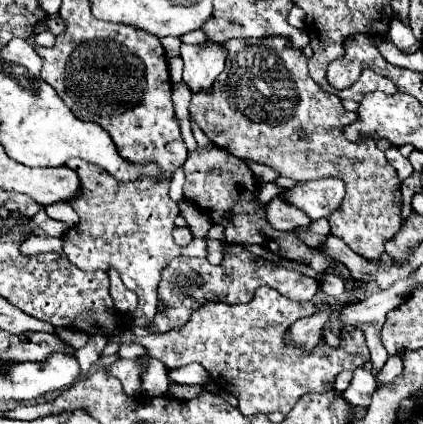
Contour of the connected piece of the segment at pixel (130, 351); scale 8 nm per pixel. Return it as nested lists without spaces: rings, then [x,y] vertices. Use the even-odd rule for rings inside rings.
[[[123,343],[117,351],[117,355],[121,359],[135,359],[139,355],[145,355],[145,349],[141,349],[141,345],[133,345],[133,343]]]

